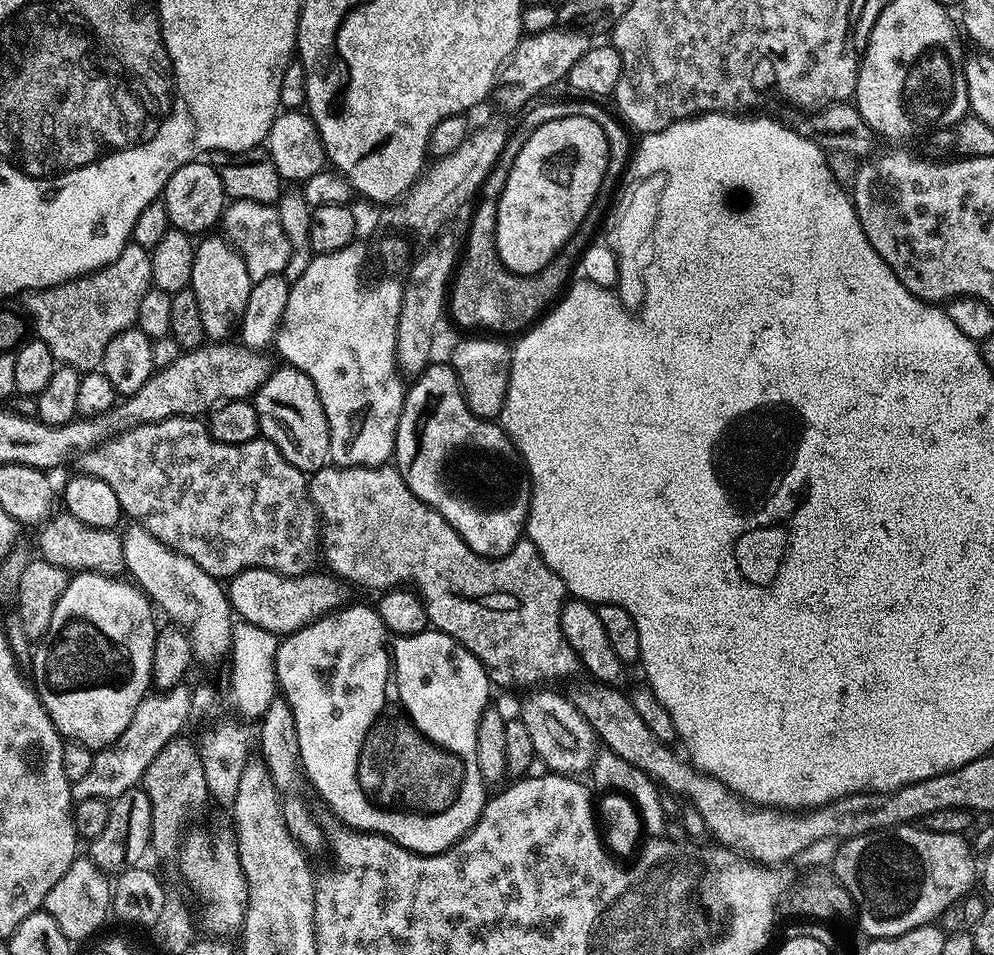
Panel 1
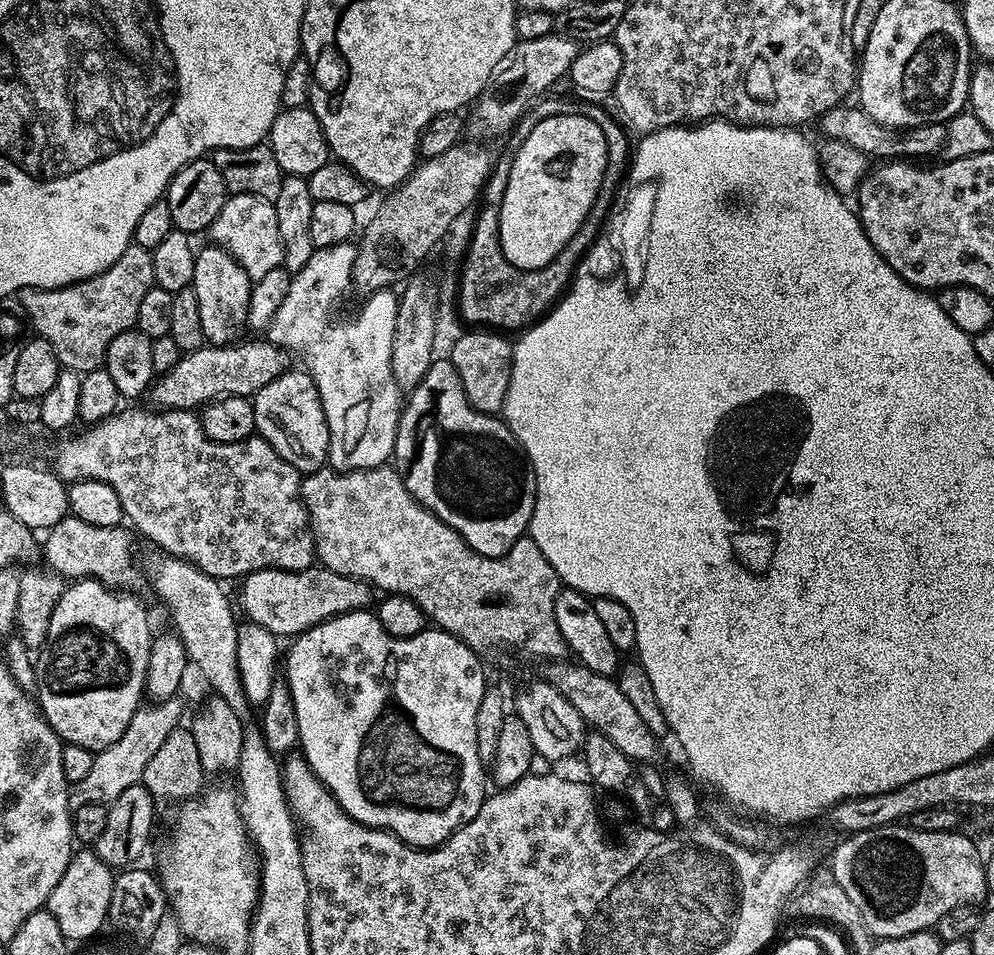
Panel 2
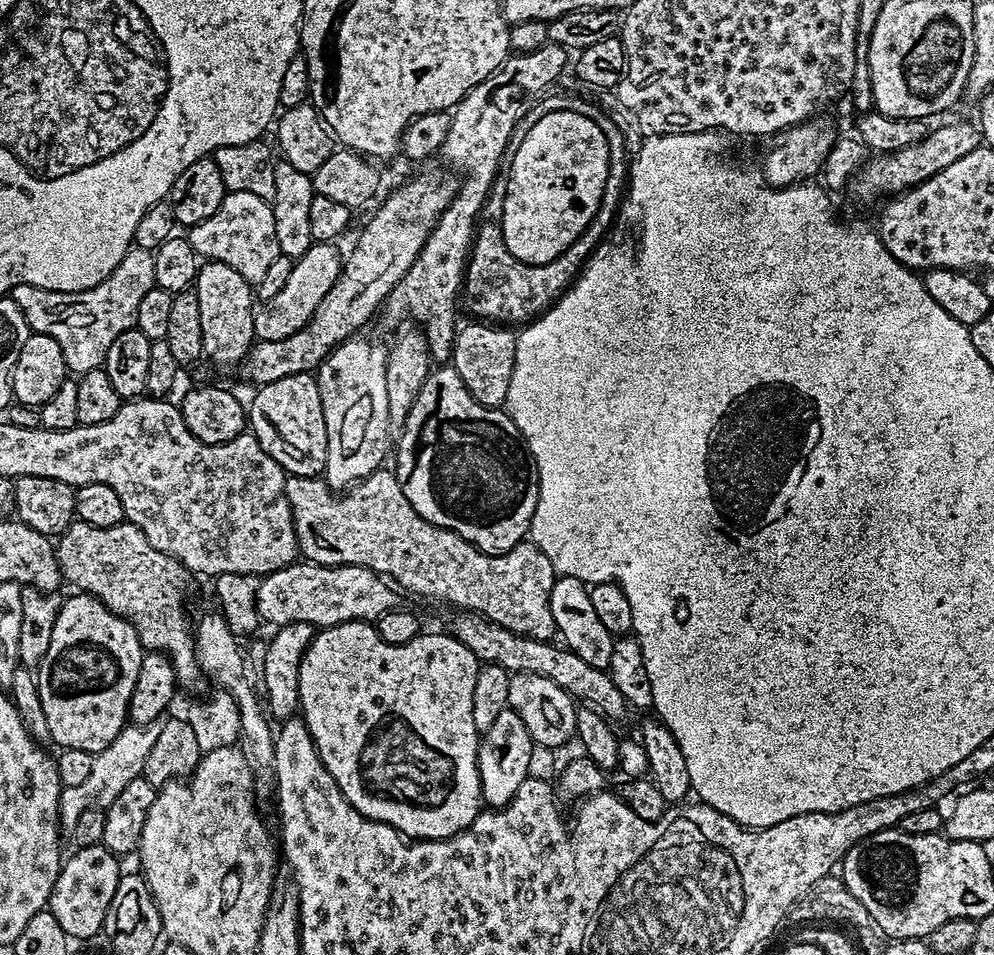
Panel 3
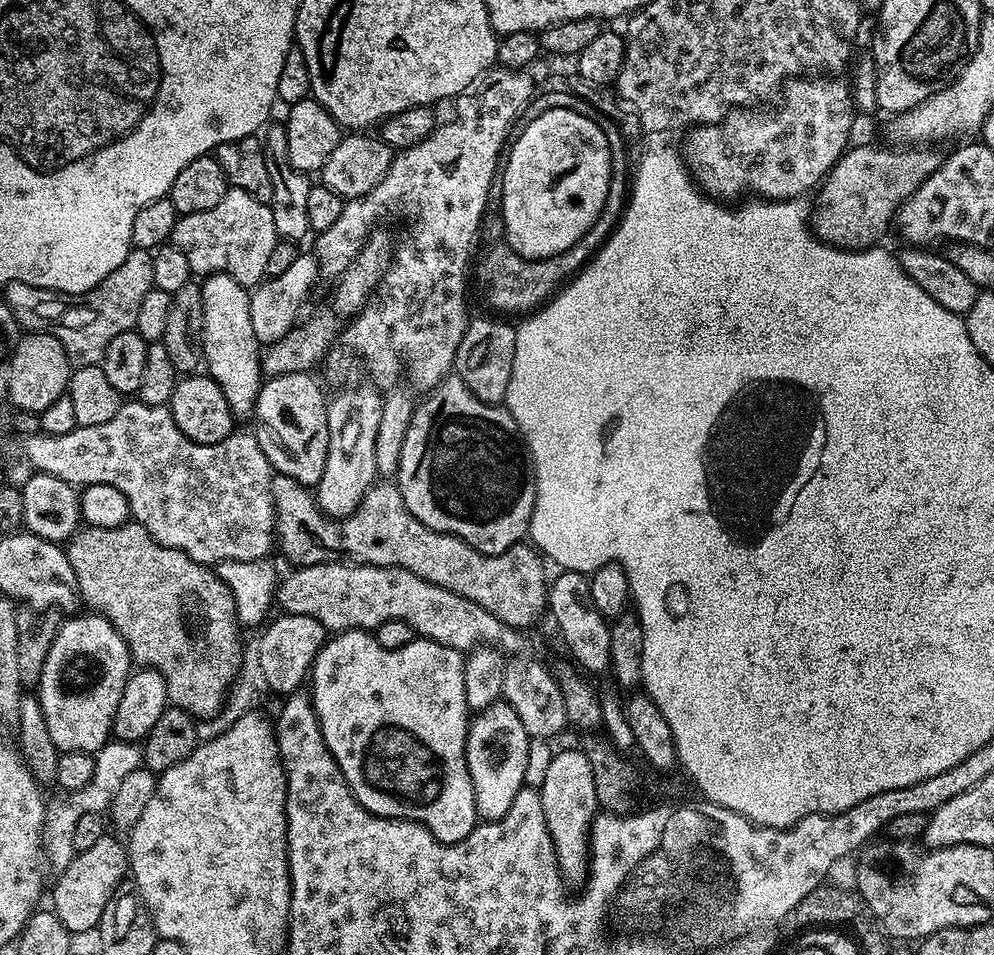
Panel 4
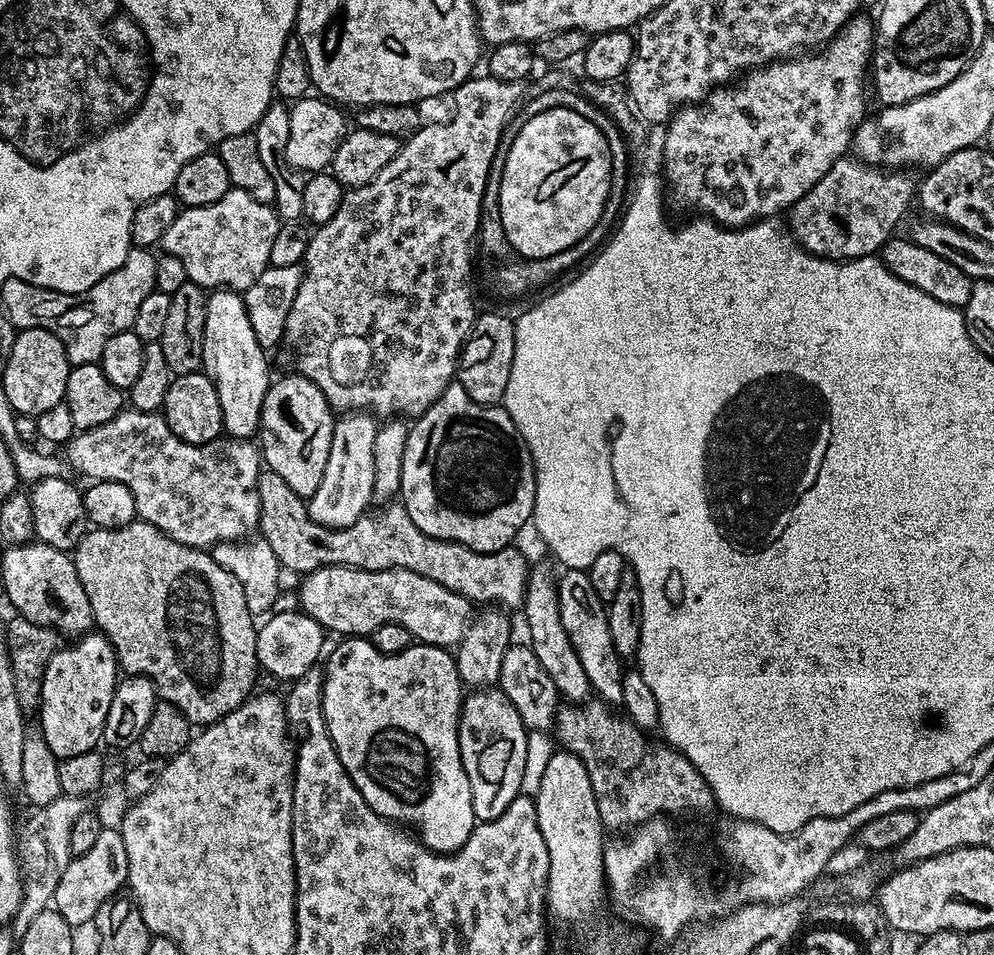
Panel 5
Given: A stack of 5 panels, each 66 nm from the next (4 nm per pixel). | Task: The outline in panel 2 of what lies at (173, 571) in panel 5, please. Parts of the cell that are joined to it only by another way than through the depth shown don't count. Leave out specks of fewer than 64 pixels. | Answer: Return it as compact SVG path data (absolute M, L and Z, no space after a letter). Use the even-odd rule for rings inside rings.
M66 515L62 522L47 529L45 536L48 537L42 540L43 563L59 576L73 581L97 580L117 590L131 589L136 580L136 564L132 561L133 533L129 532L124 526L90 526L90 522L82 522L82 518Z

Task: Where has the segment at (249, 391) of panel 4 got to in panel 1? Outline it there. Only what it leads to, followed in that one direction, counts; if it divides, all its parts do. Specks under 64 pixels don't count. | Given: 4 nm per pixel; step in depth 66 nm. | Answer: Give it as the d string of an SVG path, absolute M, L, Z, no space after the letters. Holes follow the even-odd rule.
M208 234L204 241L196 244L194 254L194 274L191 288L198 298L198 306L202 309L202 326L205 337L212 342L225 339L228 331L239 325L240 317L246 310L246 302L250 298L253 280L248 273L248 267L240 252L223 235Z

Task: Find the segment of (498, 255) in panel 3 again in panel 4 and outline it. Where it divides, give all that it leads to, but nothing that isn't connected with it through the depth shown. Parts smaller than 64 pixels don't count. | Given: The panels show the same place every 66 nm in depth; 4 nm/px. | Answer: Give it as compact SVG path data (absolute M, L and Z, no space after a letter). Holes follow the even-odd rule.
M572 92L562 93L558 104L559 107L574 110L574 114L582 114L586 118L590 118L596 123L598 130L602 130L602 134L606 134L606 146L610 146L610 162L612 163L606 202L602 206L602 214L598 214L592 229L582 238L578 238L578 242L574 242L574 246L570 246L570 250L562 250L562 254L554 254L545 260L528 260L525 256L518 255L506 242L500 242L481 258L480 265L478 265L478 260L474 268L474 288L480 291L481 298L490 307L497 308L500 312L528 314L539 309L565 281L575 277L587 265L588 261L601 251L604 241L612 235L612 230L619 224L626 207L624 185L627 182L629 185L630 182L630 164L628 168L628 156L624 153L624 136L620 133L619 126L606 113L599 112L590 101L583 100L582 97L575 96Z

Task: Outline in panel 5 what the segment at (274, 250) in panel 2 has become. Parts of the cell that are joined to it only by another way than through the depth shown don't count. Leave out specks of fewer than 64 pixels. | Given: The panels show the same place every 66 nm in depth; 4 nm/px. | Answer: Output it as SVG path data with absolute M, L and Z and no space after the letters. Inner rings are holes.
M231 187L218 202L210 202L210 206L181 210L170 230L166 230L162 248L186 266L191 283L205 290L230 288L243 294L270 267L270 246L281 223L269 205L250 198L246 190Z

